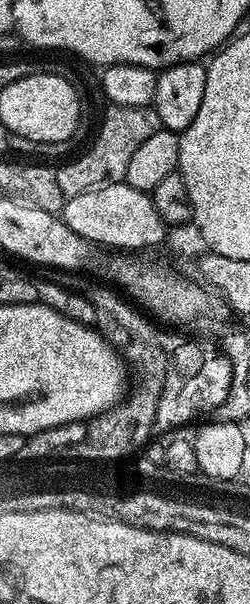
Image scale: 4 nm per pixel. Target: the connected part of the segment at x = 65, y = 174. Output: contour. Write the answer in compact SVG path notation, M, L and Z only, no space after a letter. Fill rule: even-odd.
M108 104L105 109L104 121L101 122L100 129L97 130L96 137L92 140L92 145L77 160L56 168L58 186L62 186L62 194L66 198L86 194L102 186L121 183L126 174L126 166L130 166L130 158L138 151L138 146L142 146L146 138L158 134L161 128L156 109L151 106L139 108L138 106Z

